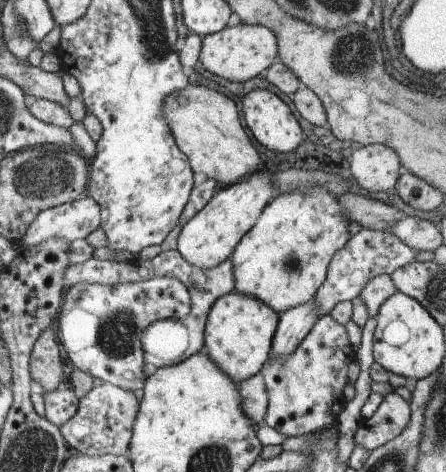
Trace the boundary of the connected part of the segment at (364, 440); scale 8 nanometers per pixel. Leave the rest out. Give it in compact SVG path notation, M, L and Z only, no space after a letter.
M387 394L375 415L359 423L355 443L369 454L387 445L408 429L412 421L411 410L409 402L405 402L399 394Z

